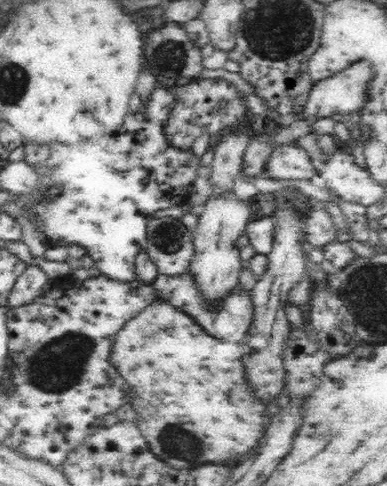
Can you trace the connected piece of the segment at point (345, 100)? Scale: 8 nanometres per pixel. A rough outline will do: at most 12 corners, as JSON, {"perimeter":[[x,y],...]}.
{"perimeter":[[367,61],[314,83],[307,122],[359,110],[371,80]]}

